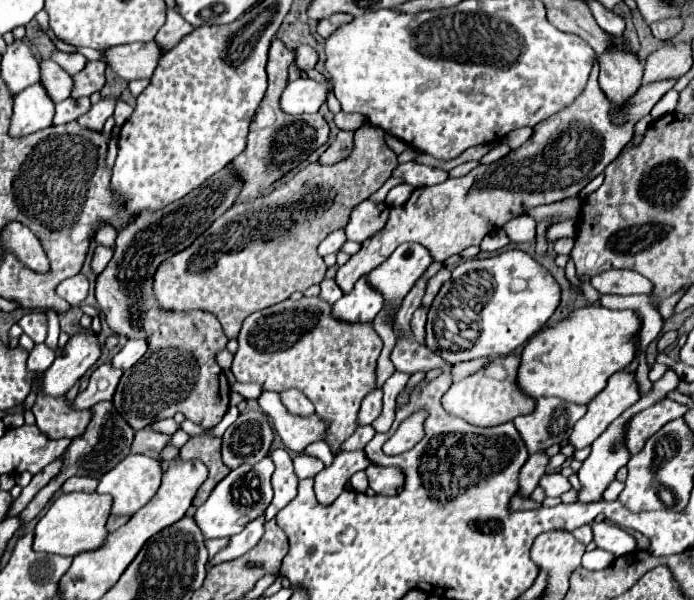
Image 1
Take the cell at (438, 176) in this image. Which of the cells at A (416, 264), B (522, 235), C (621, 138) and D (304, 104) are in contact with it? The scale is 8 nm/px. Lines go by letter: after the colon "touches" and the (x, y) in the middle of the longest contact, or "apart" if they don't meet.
A: apart
B: apart
C: touches (431, 185)
D: apart

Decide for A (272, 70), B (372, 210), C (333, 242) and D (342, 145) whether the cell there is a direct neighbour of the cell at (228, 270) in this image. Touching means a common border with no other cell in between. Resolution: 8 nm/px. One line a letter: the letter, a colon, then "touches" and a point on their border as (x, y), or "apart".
A: touches (250, 201)
B: touches (351, 210)
C: touches (323, 238)
D: touches (344, 157)

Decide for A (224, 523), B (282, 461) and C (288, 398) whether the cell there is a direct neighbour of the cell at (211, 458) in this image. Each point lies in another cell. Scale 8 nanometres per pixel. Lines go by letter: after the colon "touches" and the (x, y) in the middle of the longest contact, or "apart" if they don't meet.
A: touches (214, 487)
B: apart
C: apart

